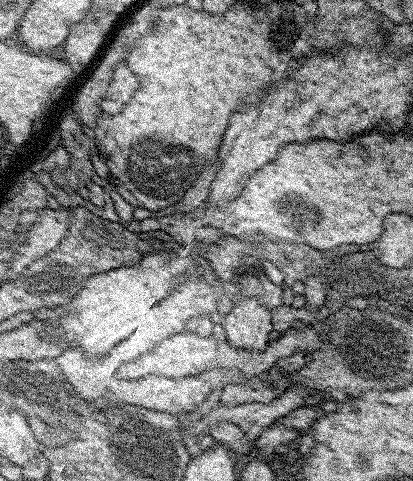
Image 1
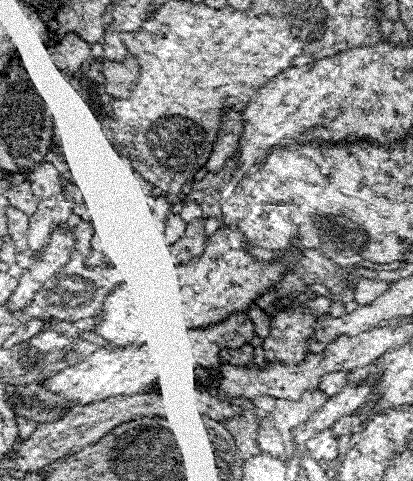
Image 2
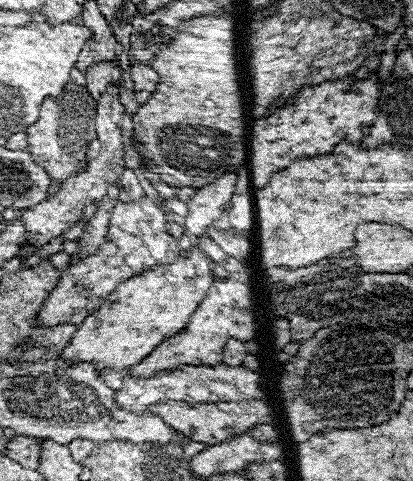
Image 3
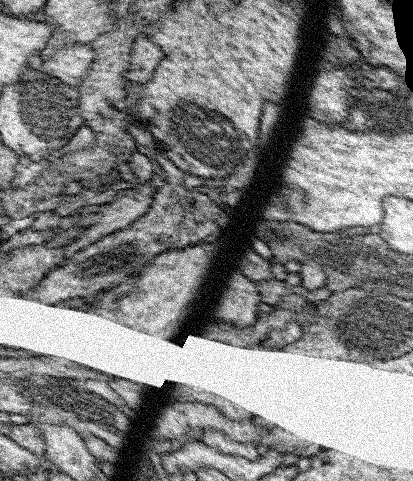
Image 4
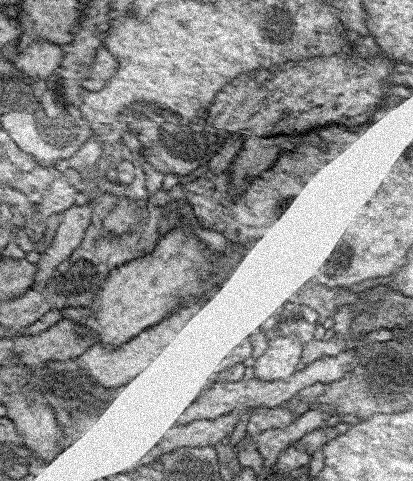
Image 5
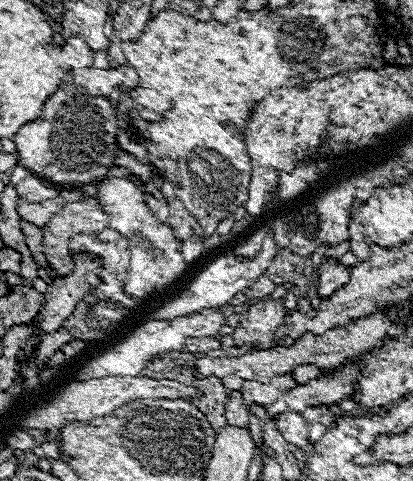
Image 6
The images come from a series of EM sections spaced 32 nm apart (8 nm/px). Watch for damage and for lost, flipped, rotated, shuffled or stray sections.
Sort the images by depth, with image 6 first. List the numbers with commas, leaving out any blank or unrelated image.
6, 2, 5, 1, 4, 3

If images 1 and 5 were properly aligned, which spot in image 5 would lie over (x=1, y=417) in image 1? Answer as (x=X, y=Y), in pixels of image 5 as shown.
(x=32, y=417)

